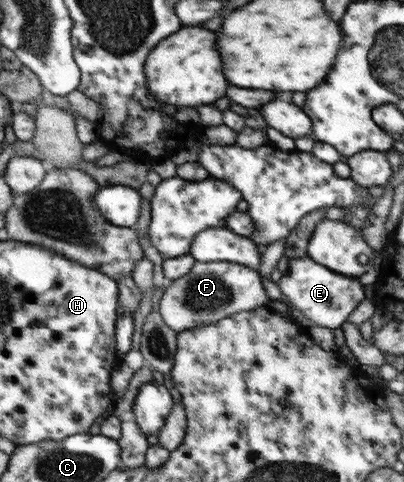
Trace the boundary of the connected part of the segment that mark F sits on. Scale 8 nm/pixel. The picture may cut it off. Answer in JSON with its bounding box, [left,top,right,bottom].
[159,261,267,333]

